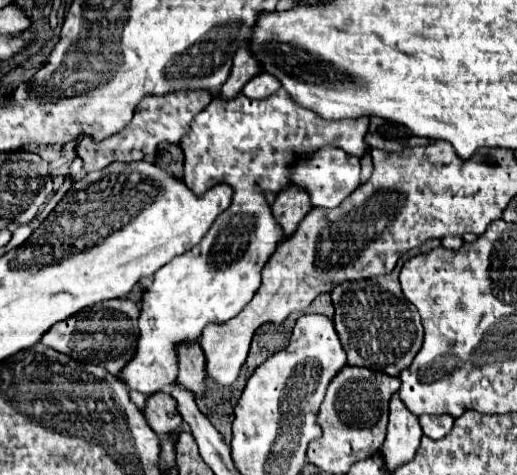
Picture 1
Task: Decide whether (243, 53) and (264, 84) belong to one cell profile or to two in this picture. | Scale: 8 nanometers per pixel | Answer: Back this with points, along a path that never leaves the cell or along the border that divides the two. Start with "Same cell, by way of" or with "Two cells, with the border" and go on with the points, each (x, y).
Two cells, with the border (241, 93), (242, 88), (248, 83), (248, 80), (251, 80), (252, 78), (254, 78), (254, 76), (261, 74), (263, 71)

